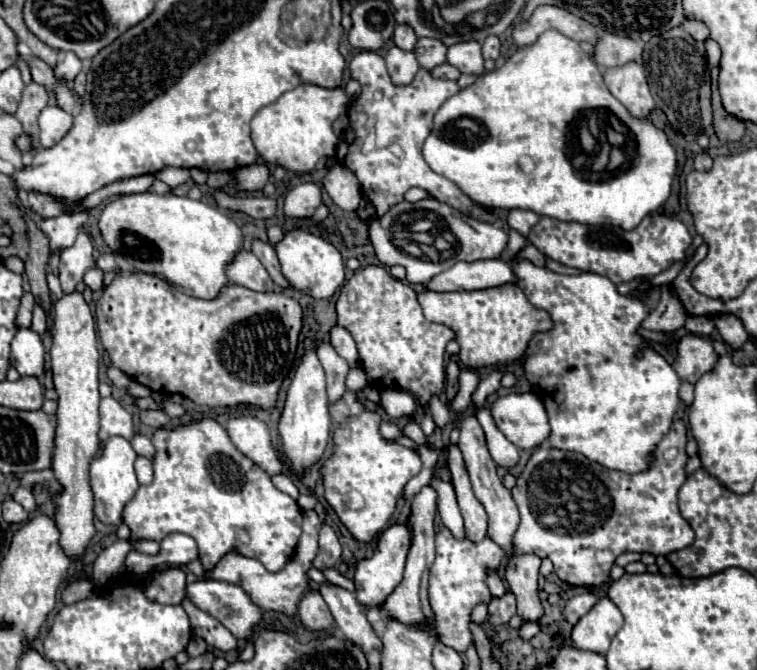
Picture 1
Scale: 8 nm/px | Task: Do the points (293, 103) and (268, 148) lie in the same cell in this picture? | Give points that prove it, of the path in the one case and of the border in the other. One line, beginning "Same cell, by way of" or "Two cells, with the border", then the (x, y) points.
Same cell, by way of (284, 129)

